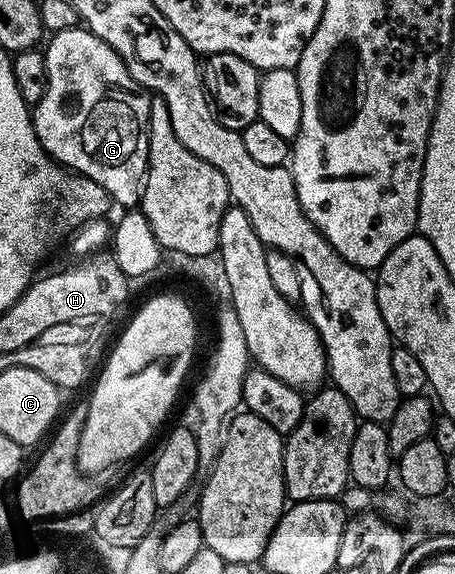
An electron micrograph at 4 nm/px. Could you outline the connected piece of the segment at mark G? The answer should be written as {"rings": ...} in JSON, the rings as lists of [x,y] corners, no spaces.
{"rings":[[[74,25],[69,30],[53,33],[47,39],[47,42],[48,46],[43,47],[44,59],[46,60],[46,76],[48,77],[46,80],[46,92],[39,104],[31,111],[32,123],[42,148],[48,152],[54,162],[60,163],[61,166],[75,172],[81,178],[94,180],[94,184],[101,186],[115,205],[117,202],[118,205],[122,206],[121,208],[139,207],[140,196],[144,188],[144,175],[148,172],[148,117],[150,116],[153,95],[132,79],[126,64],[118,56],[118,52],[114,52],[114,48],[110,48],[110,44],[106,44],[86,28]]]}

